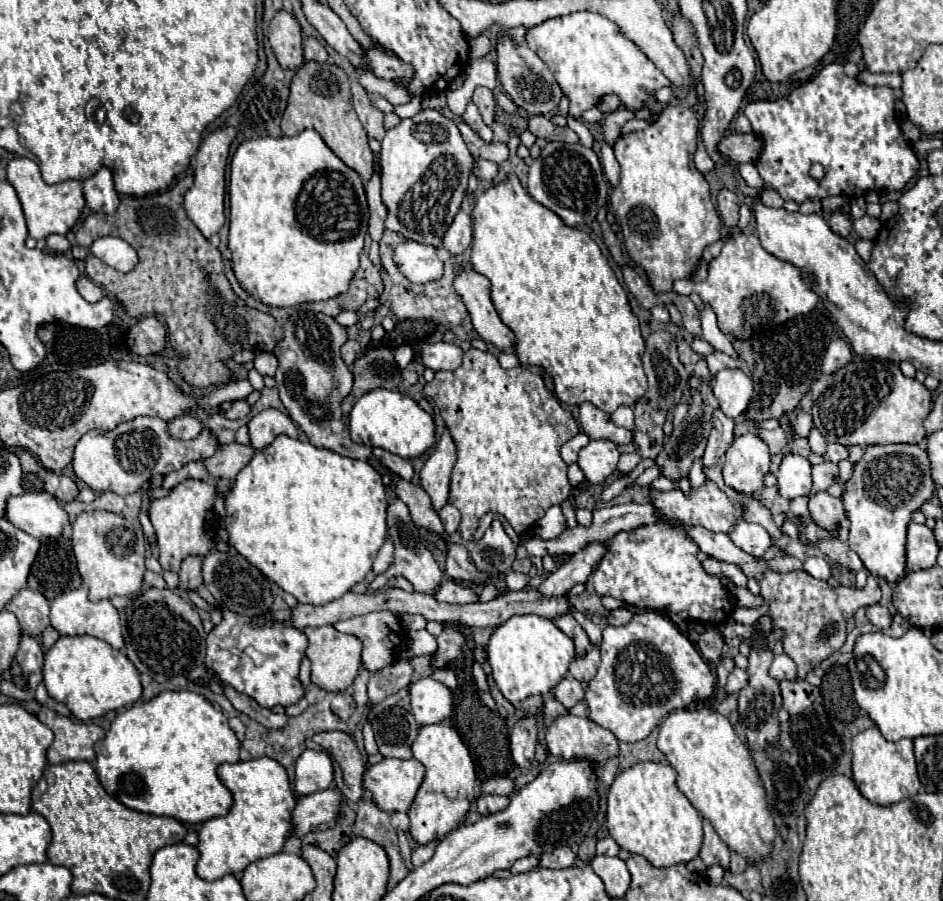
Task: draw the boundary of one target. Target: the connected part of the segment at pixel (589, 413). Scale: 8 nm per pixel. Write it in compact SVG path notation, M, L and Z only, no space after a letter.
M584 402L580 404L580 426L590 436L590 440L610 440L614 444L628 444L632 442L632 432L626 428L616 426L610 420L610 414L604 410L598 410L594 404Z

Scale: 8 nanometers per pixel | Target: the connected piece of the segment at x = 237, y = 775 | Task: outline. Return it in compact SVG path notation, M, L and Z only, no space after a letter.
M254 758L248 762L222 764L218 768L218 776L232 792L234 804L226 816L206 820L198 832L200 860L196 874L204 880L218 880L226 874L242 874L248 864L282 852L284 842L294 830L292 810L296 806L296 798L282 764L272 758Z

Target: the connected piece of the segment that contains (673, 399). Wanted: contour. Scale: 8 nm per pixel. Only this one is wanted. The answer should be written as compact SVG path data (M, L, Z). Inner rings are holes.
M666 330L652 332L646 338L646 352L642 356L642 362L644 362L644 370L648 376L648 392L634 404L634 416L636 416L634 444L638 446L638 454L642 458L656 458L662 452L662 444L664 444L662 424L666 420L666 412L674 408L678 400L682 400L684 388L688 384L688 372L678 360L674 336Z

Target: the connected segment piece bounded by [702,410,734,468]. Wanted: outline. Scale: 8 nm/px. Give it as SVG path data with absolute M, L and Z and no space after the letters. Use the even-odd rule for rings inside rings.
M716 410L714 418L712 418L712 432L708 438L708 446L706 446L706 452L702 458L704 468L714 466L722 460L724 452L728 450L728 446L732 442L732 434L734 434L732 430L734 430L734 420L726 418L726 414L722 410Z

